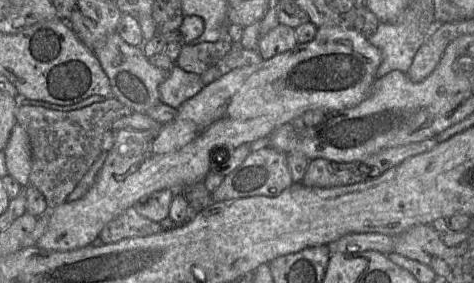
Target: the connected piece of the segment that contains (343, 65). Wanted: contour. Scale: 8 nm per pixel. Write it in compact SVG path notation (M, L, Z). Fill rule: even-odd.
M346 24L320 27L312 41L297 44L293 49L258 64L233 69L204 86L198 94L180 105L171 122L162 124L160 128L116 131L114 145L107 153L94 185L80 199L65 201L47 212L48 226L36 246L65 252L100 244L97 239L103 227L133 207L140 198L163 189L182 194L185 187L202 182L211 170L211 158L213 161L217 158L216 152L223 151L225 159L228 159L231 150L269 137L278 127L293 122L311 109L321 109L331 114L358 105L370 95L381 61L380 50L355 28Z

